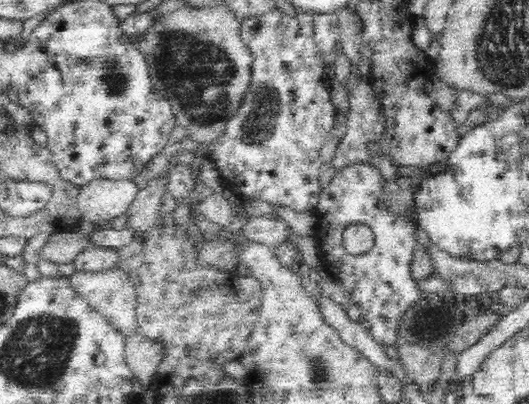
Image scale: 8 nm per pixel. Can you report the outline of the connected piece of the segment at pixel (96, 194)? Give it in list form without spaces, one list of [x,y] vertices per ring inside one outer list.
[[[92,180],[81,186],[77,204],[85,220],[92,224],[105,226],[108,221],[127,214],[138,192],[138,185],[133,180]]]

